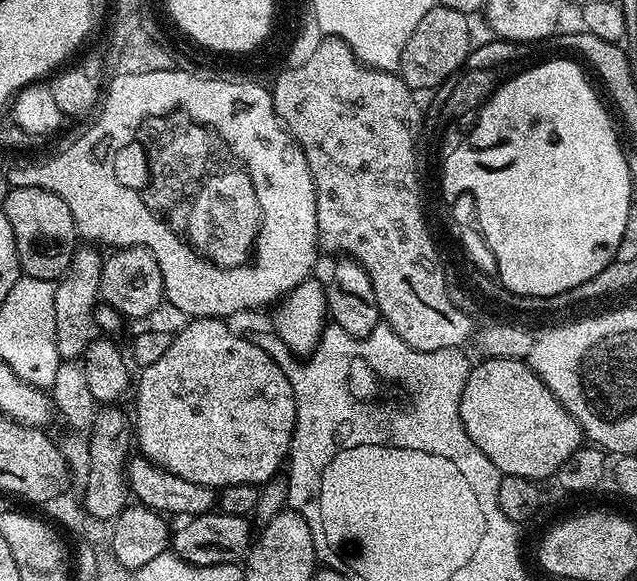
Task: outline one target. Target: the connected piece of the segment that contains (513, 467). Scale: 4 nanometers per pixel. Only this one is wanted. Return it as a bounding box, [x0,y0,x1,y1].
[461,360,585,478]

